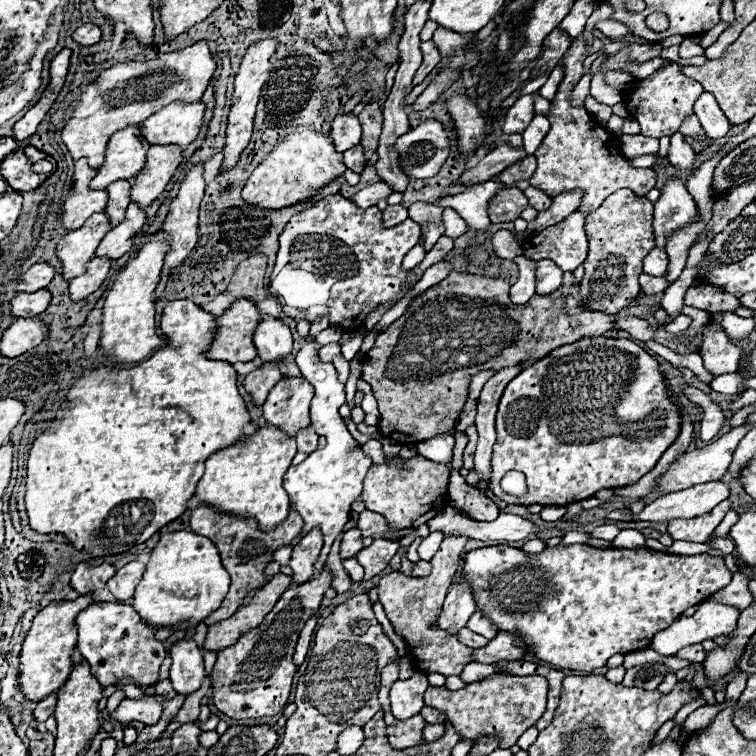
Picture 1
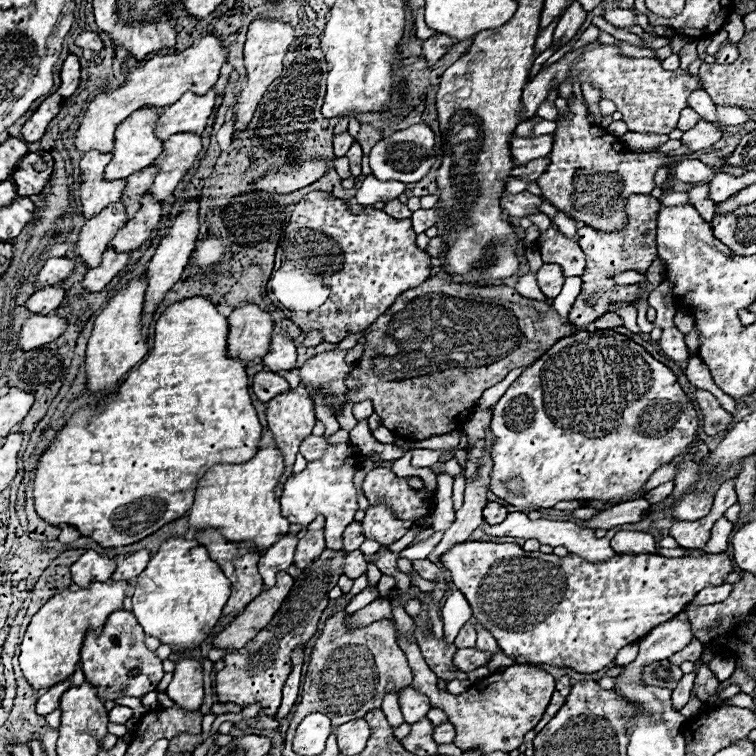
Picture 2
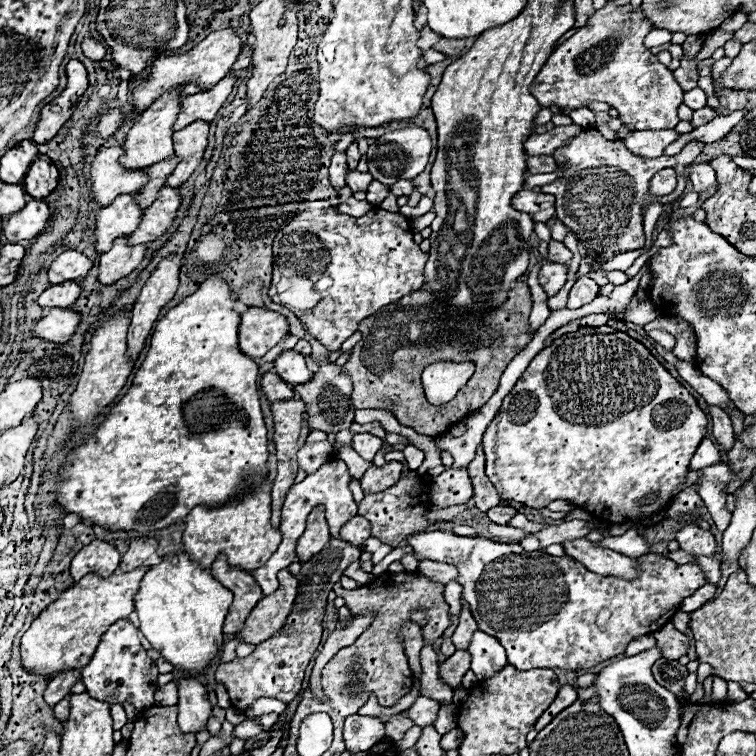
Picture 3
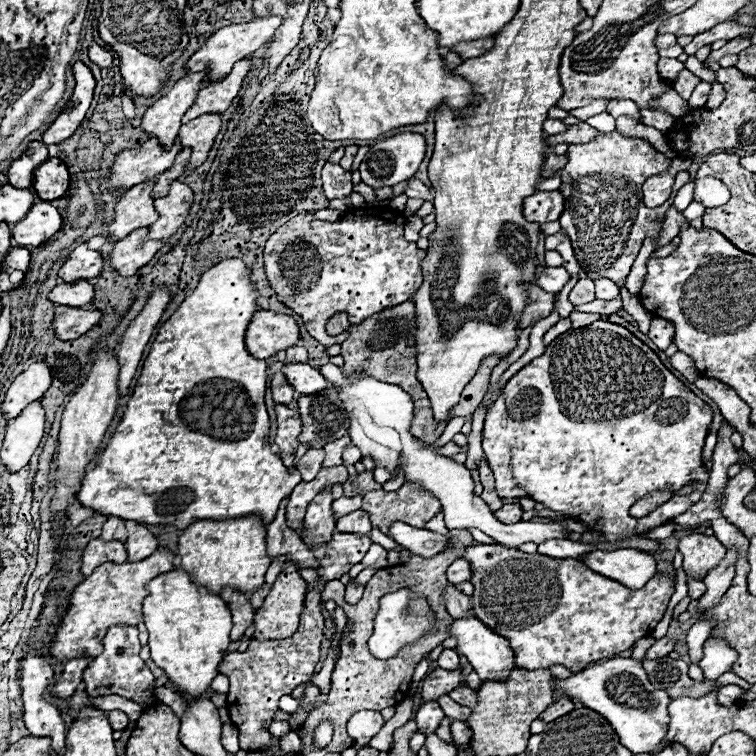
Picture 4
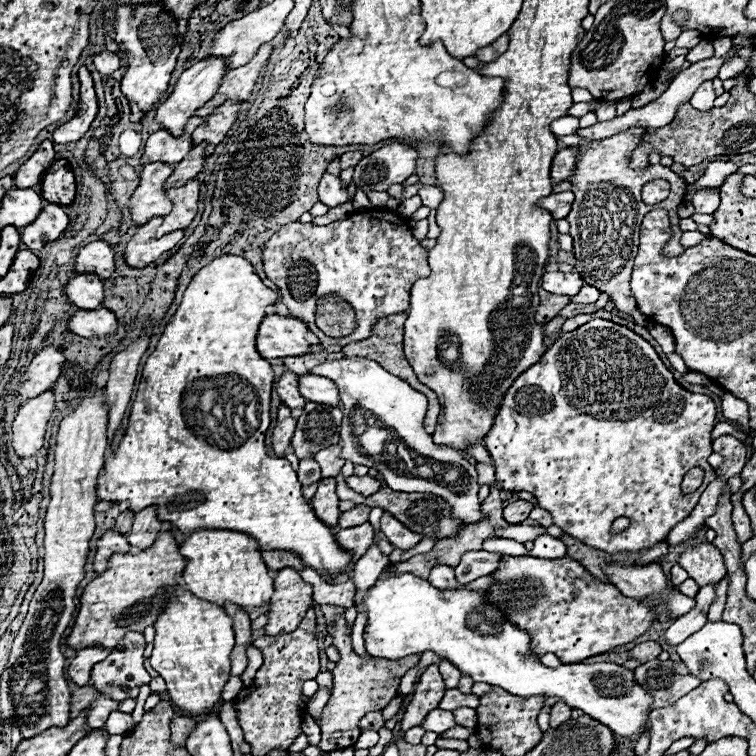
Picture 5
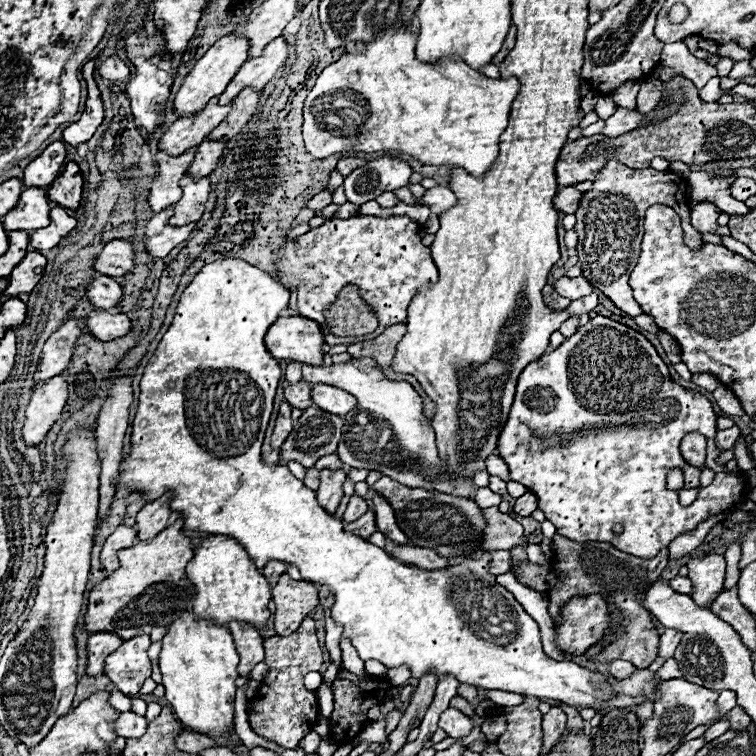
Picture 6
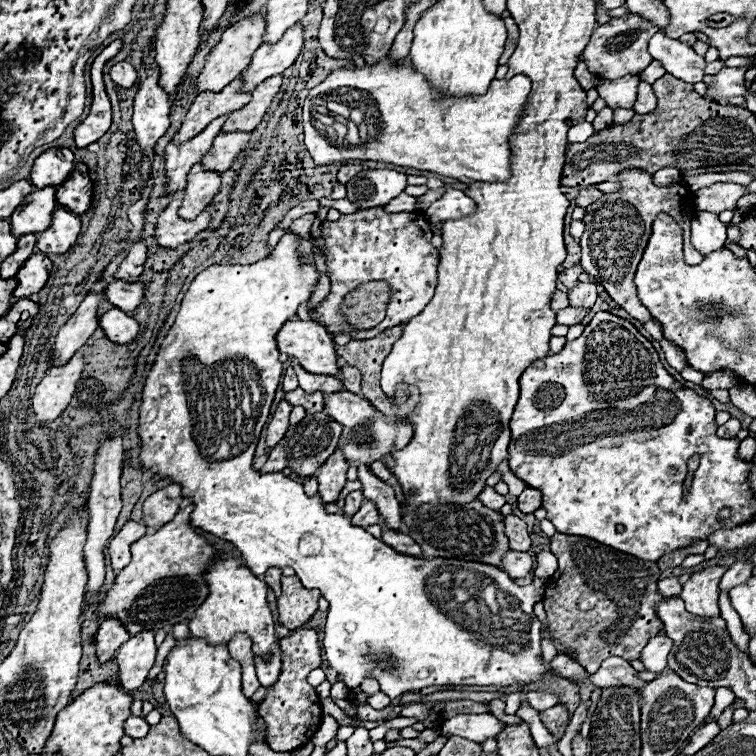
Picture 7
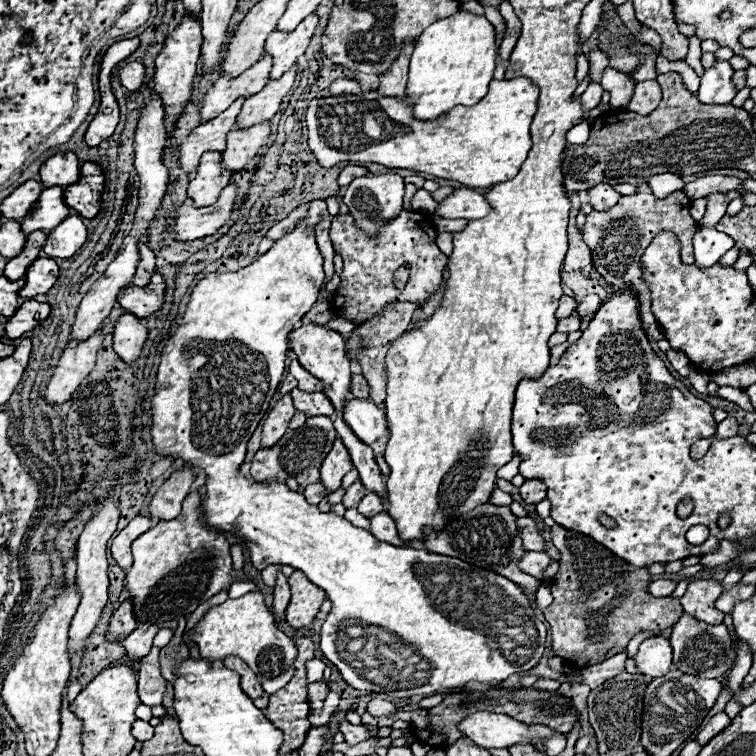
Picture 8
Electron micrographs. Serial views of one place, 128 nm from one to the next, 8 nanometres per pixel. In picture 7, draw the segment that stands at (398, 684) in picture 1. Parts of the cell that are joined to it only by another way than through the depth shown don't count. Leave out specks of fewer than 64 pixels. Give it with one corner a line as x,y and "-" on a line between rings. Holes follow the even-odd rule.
486,712
486,714
456,714
454,718
450,718
442,724
442,734
446,738
462,736
472,742
484,742
488,738
498,738
502,728
504,728
504,724
490,712

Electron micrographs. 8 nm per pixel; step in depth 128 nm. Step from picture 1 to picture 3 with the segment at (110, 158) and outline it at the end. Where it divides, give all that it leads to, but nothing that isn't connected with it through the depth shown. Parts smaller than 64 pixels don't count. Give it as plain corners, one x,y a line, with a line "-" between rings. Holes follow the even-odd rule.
172,88
170,92
166,92
164,96
160,96
158,100
154,100
138,118
138,122
130,128
130,132
126,134
126,142
122,148
126,148
126,154
122,156
122,164
126,168
146,168
152,166
160,160
166,160
170,156
174,156
174,148
172,148
172,126
176,122
176,116
180,112
180,100
184,98
184,94
180,94
180,88

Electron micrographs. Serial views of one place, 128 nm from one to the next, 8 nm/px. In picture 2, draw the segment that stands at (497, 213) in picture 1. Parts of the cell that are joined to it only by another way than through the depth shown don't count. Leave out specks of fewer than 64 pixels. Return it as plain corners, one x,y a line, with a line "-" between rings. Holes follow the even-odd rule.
528,190
520,192
520,194
508,194
504,196
502,204
504,204
504,212
508,216
514,218
524,218
524,216
532,216
540,212
540,204
542,204
542,196
534,196

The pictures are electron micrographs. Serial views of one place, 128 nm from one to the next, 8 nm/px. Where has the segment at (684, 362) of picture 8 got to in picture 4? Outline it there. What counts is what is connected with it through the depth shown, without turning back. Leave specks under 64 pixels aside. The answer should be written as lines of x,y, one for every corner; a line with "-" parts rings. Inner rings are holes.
654,318
650,322
650,332
648,332
650,340
658,346
658,348
668,348
672,344
672,338
674,338
674,326
662,318

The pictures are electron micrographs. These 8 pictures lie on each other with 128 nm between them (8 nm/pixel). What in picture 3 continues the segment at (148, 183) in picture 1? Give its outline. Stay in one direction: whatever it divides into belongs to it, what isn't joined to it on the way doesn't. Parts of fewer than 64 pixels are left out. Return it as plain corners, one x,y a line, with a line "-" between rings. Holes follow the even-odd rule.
196,120
192,124
188,124
186,128
174,132
174,136
172,136
174,152
176,152
176,156
180,156
180,164
176,166
172,176
168,176
166,184
172,184
174,188
178,188
198,168
198,164
202,162
206,144
208,144
208,128
210,128
208,122

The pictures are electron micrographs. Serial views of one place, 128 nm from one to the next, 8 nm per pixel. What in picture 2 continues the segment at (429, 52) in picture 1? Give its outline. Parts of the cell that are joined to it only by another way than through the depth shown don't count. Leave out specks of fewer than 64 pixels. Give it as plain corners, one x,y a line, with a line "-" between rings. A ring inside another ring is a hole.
436,34
428,40
424,40
424,46
422,46
422,56
426,58
428,66
432,66
434,62
438,62
444,54
448,54
448,50
454,46
454,40
446,34

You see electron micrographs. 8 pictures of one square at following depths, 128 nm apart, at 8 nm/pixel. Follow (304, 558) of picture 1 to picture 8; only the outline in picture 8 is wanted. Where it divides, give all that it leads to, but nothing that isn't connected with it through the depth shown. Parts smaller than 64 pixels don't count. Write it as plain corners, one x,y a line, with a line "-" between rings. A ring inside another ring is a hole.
336,438
332,450
328,452
328,456
324,458
324,462
322,462
322,466
320,466
322,484
326,486
326,490
328,490
328,492
334,492
336,488
340,488
342,476
344,476
346,472
350,472
350,468
352,468
350,454
348,454
346,446
342,444
342,440

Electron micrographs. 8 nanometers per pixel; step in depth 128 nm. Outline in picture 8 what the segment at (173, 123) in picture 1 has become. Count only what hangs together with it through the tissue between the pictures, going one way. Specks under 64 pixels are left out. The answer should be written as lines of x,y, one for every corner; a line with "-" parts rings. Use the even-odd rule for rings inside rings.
310,14
290,34
284,34
282,30
274,30
268,36
266,52
272,54
272,58
274,58
274,68
270,72
270,78
280,78
306,52
318,22
320,22
320,18
316,14

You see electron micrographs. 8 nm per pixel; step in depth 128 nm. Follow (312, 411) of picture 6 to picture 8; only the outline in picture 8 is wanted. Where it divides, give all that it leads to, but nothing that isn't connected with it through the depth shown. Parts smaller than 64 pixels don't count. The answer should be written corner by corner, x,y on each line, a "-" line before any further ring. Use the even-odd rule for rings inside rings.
312,416
298,430
288,430
276,446
258,450
250,462
250,474
254,476
254,482
284,484
286,478
294,476
302,488
306,488
308,484
316,484
320,480
320,464
330,452
334,438
336,430
332,426
332,420
328,416

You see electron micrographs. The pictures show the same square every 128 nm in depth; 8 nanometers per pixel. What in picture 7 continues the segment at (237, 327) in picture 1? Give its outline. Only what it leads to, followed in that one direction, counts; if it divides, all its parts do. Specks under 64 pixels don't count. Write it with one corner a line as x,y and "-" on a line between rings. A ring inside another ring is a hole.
290,320
276,336
280,352
294,356
308,372
340,376
334,338
316,320

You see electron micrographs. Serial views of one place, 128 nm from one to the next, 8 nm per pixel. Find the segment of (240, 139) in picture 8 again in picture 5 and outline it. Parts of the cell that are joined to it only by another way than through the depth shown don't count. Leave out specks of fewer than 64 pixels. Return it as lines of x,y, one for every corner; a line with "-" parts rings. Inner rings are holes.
206,142
196,144
196,148
192,148
192,152
180,164
176,164
174,174
166,180
166,190
174,188
176,184
186,184
188,180
196,178
198,172
202,172
202,166
204,166
204,162
208,158
206,156
206,146
208,146

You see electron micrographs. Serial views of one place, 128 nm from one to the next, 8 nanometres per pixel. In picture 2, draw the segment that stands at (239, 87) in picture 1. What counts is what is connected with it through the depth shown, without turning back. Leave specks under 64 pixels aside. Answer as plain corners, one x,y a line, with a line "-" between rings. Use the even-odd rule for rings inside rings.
256,18
248,28
248,40
244,44
244,64
248,70
248,82
242,88
242,94
234,106
236,112
236,130
244,130
248,122
254,116
254,110
264,96
266,88
280,76
282,72
282,60
294,40
294,28
288,22
276,20
276,18

